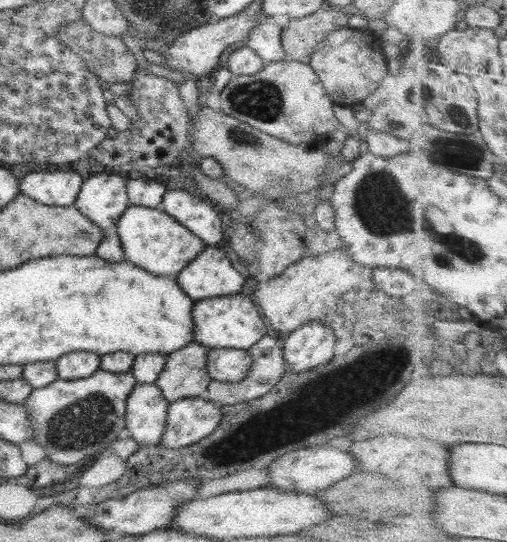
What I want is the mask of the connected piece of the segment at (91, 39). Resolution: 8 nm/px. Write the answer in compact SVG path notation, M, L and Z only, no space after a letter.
M82 19L74 23L67 23L60 27L57 38L66 47L70 47L86 62L87 67L104 81L110 84L127 83L133 79L135 71L138 71L135 57L123 43L121 36L108 36L101 32L93 31Z

